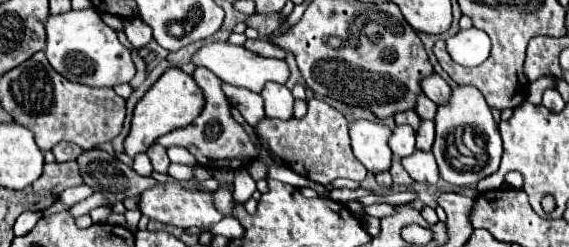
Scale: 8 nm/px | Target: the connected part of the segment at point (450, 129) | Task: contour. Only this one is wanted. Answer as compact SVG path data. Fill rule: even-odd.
M463 85L463 87L453 89L449 105L437 109L435 125L437 125L437 135L435 135L435 143L433 143L433 155L437 159L441 179L445 179L447 183L451 183L455 187L473 187L481 179L493 175L499 169L499 161L501 161L501 153L503 153L499 127L491 115L489 105L485 103L485 99L477 87ZM465 129L473 129L473 137L475 139L479 137L485 143L485 145L479 145L481 147L479 151L469 151L461 143L461 133Z

